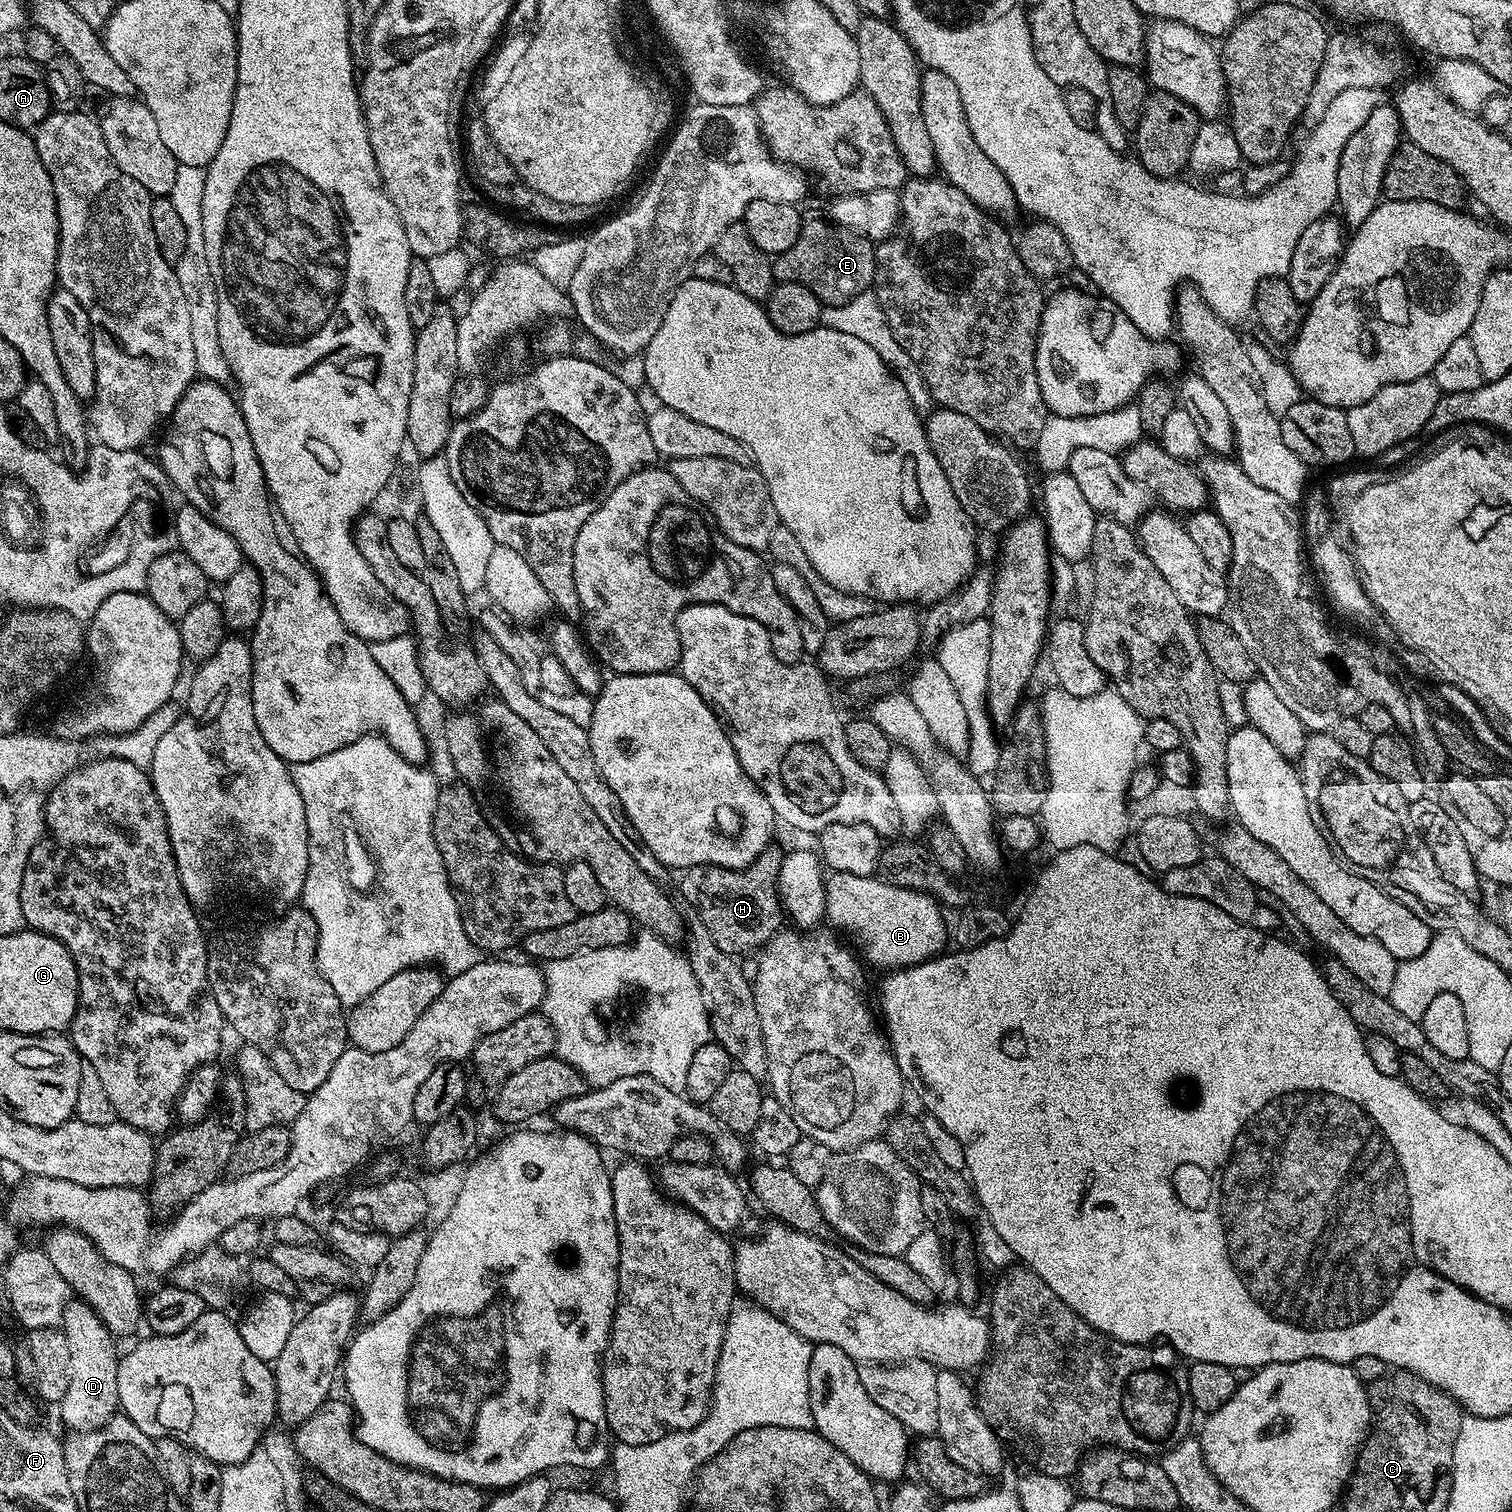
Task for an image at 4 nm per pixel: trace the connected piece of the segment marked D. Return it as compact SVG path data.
M69 1302L64 1308L62 1331L66 1346L70 1346L70 1366L66 1394L60 1399L58 1411L68 1430L95 1430L117 1415L118 1366L117 1337L112 1335L98 1318L98 1314L83 1302Z

